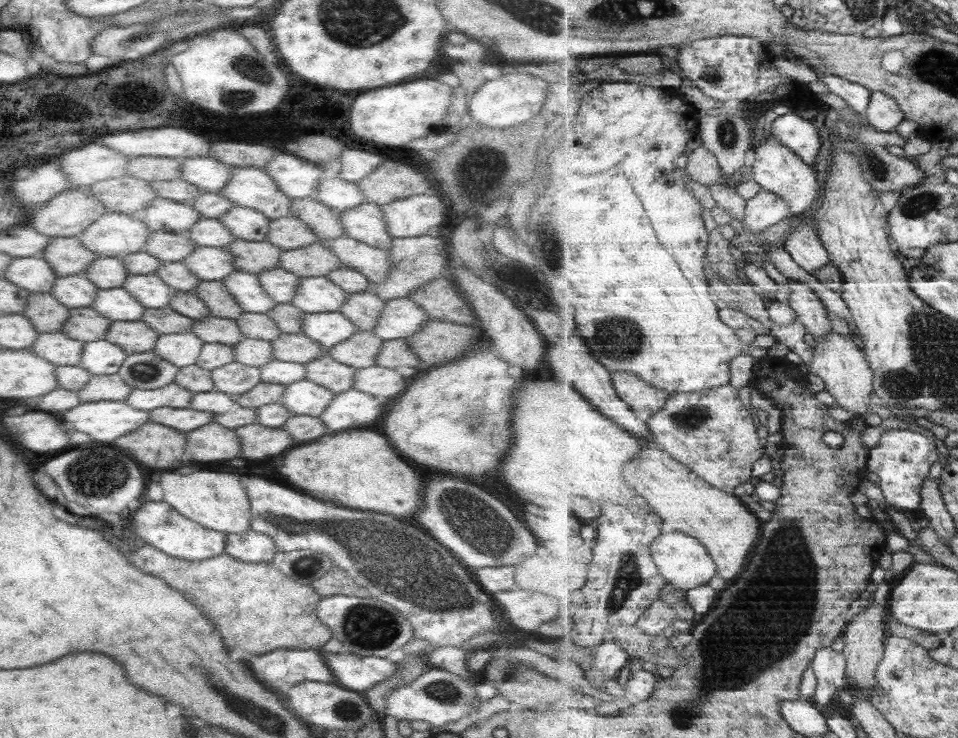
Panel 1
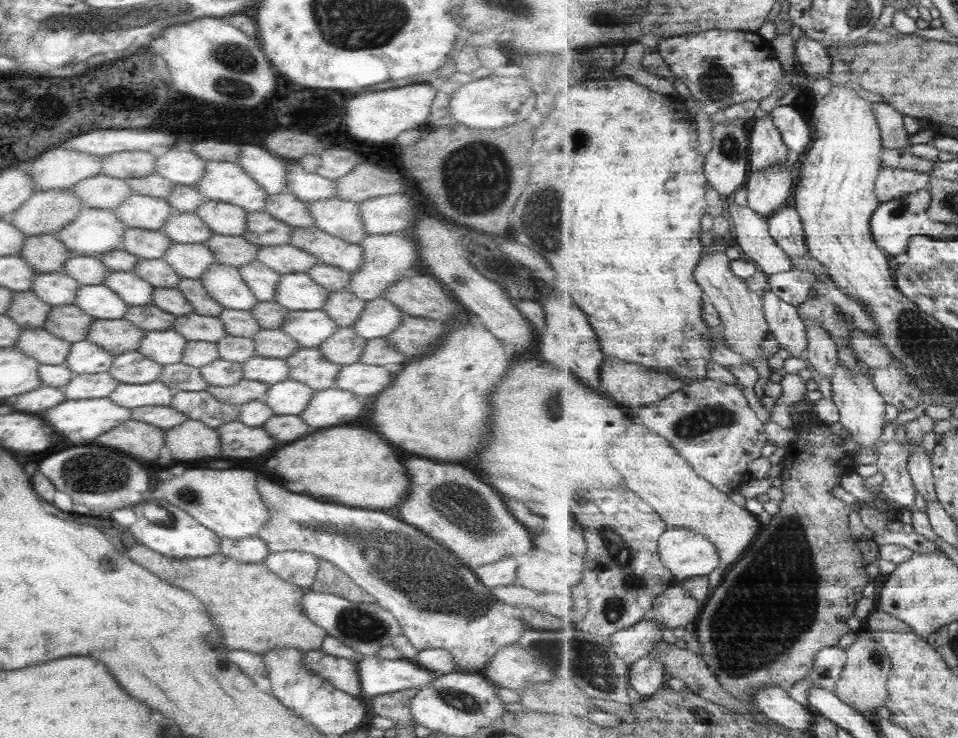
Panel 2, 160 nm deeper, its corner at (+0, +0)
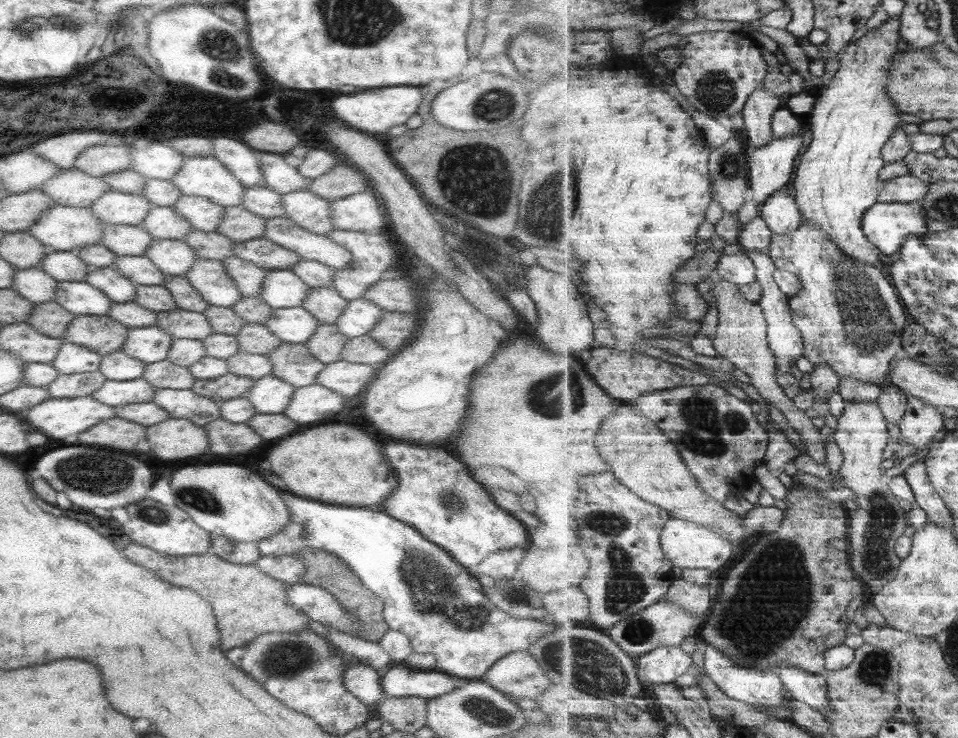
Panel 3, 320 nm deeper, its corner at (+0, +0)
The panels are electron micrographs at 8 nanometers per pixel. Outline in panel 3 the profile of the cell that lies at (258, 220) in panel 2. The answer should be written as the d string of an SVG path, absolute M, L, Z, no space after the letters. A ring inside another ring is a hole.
M240 206L222 207L223 218L216 234L229 238L233 243L247 242L263 237L265 220L254 216Z

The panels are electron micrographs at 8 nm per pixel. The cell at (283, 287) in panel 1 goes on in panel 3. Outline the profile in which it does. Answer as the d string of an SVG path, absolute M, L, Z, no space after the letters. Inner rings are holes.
M234 255L220 261L229 280L237 287L239 295L257 298L261 292L261 283L266 270L249 262L241 261Z

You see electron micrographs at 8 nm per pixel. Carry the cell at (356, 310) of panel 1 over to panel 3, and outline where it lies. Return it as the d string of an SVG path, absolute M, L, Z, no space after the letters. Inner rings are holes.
M329 286L308 288L307 296L303 298L300 307L318 320L318 324L334 324L343 308L345 301L335 289Z

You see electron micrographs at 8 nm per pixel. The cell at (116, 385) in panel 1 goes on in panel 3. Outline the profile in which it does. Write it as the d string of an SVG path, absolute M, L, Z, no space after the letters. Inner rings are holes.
M98 371L73 375L57 375L47 386L49 399L89 397L100 384L103 384L103 375Z

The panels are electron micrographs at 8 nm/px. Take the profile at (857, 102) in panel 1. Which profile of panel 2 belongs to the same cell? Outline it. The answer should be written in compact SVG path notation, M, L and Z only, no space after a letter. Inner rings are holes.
M803 32L803 36L797 40L794 50L795 60L810 79L827 78L831 74L832 61L829 49L822 42L812 39Z

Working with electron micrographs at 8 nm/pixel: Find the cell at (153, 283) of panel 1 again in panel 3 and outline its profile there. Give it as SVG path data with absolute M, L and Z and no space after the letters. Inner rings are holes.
M113 267L90 268L82 281L101 291L111 303L133 302L135 284L121 276Z

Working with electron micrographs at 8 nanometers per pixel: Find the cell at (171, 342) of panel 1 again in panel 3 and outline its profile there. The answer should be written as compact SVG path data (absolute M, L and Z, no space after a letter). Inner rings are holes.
M154 324L128 329L120 351L143 364L153 364L166 357L170 340L170 336Z

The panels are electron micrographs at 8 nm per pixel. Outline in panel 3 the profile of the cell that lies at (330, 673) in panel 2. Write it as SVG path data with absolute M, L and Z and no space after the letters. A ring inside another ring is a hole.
M350 661L342 674L343 686L367 708L381 703L383 689L380 687L380 676L376 670L361 662Z

